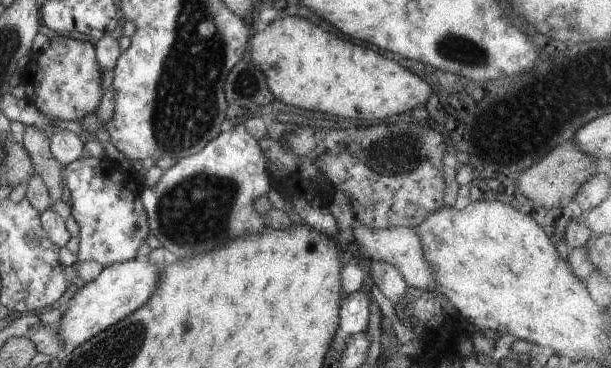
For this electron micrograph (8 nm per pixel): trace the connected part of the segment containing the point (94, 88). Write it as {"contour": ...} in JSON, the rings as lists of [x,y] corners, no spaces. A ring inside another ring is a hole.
{"contour":[[[62,34],[51,38],[50,46],[34,53],[26,68],[21,70],[21,83],[26,88],[24,98],[52,120],[58,117],[62,121],[78,121],[78,118],[96,112],[103,95],[103,74],[95,52],[95,45],[89,41],[67,38]]]}

